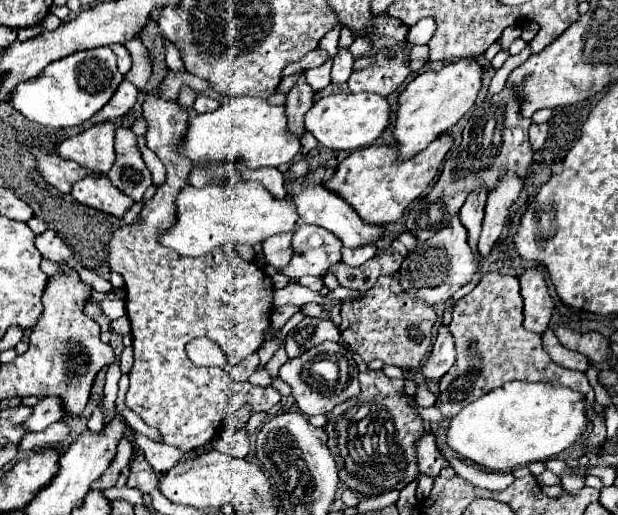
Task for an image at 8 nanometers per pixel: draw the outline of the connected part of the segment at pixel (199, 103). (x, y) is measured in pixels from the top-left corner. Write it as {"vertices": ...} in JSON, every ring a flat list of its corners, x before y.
{"vertices":[[199,94,197,100,195,100,195,104,193,104,193,110,199,112,199,114,201,112,213,112,217,108,219,108,219,102,213,100,213,98,209,98,209,96,203,96,203,94]]}

